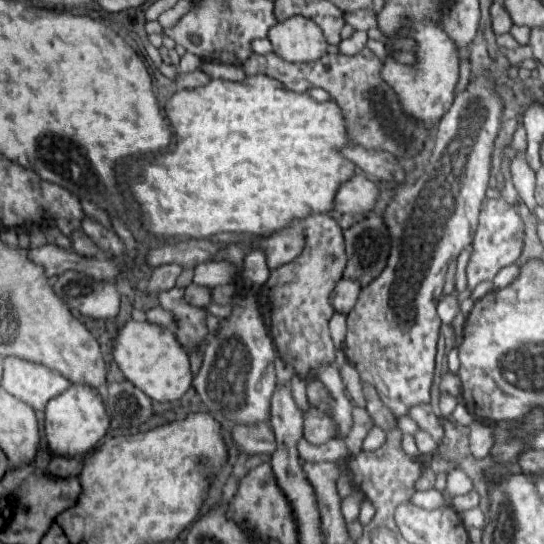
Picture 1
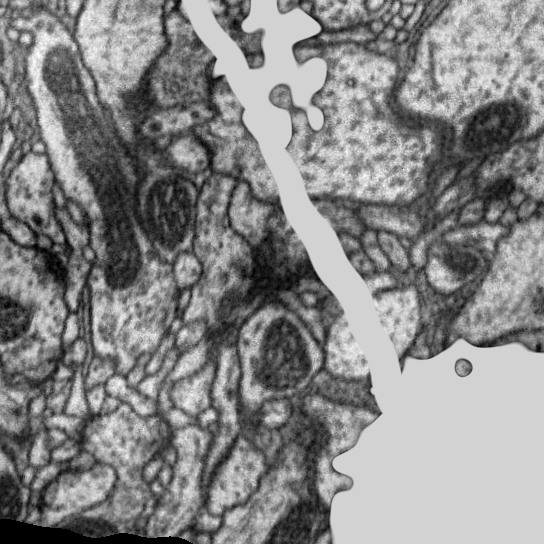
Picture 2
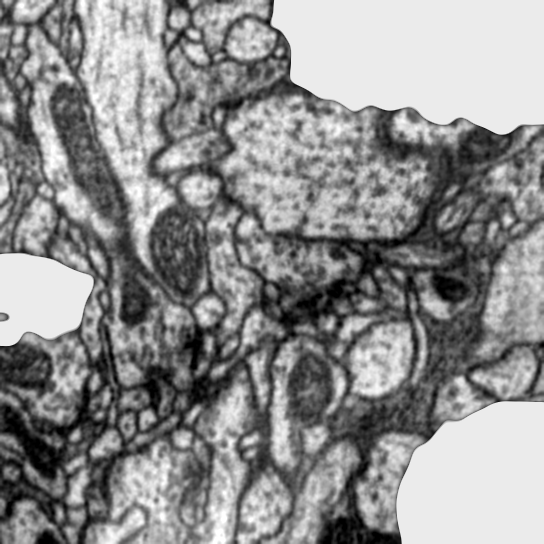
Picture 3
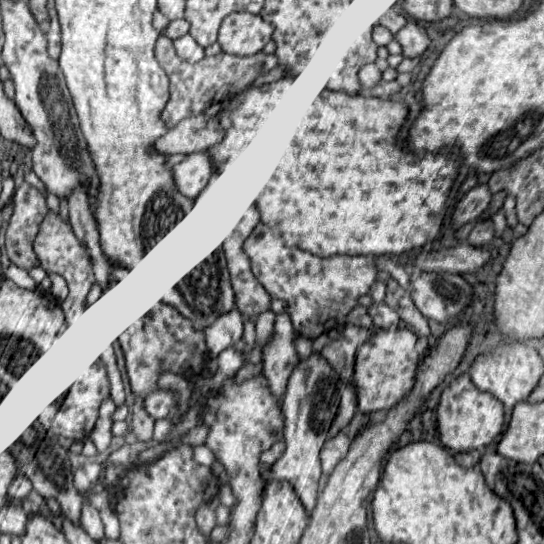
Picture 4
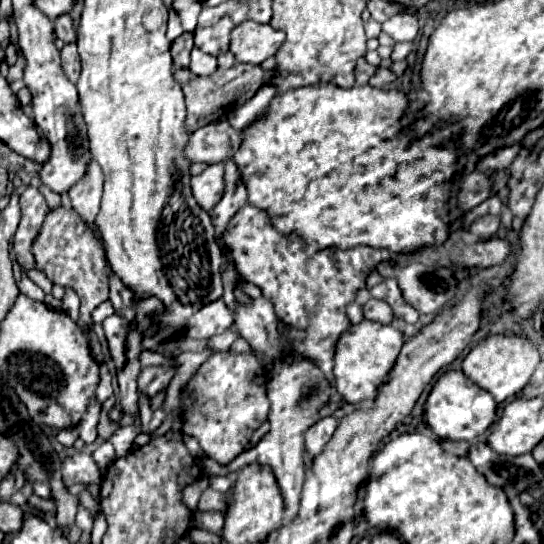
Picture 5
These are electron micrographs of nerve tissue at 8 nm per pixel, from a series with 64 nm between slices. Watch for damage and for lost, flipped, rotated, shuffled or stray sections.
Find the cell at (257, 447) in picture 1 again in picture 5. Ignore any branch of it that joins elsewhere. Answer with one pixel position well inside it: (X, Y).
(316, 439)

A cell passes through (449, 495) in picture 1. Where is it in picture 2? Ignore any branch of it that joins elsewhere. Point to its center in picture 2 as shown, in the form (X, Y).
(55, 437)

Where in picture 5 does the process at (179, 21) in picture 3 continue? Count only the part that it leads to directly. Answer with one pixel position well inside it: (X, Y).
(187, 6)

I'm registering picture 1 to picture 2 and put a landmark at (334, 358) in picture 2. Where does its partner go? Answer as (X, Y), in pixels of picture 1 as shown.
(182, 380)

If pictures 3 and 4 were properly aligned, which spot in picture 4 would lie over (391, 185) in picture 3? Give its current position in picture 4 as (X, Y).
(400, 193)

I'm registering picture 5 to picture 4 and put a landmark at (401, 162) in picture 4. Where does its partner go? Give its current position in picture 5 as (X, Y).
(392, 153)

